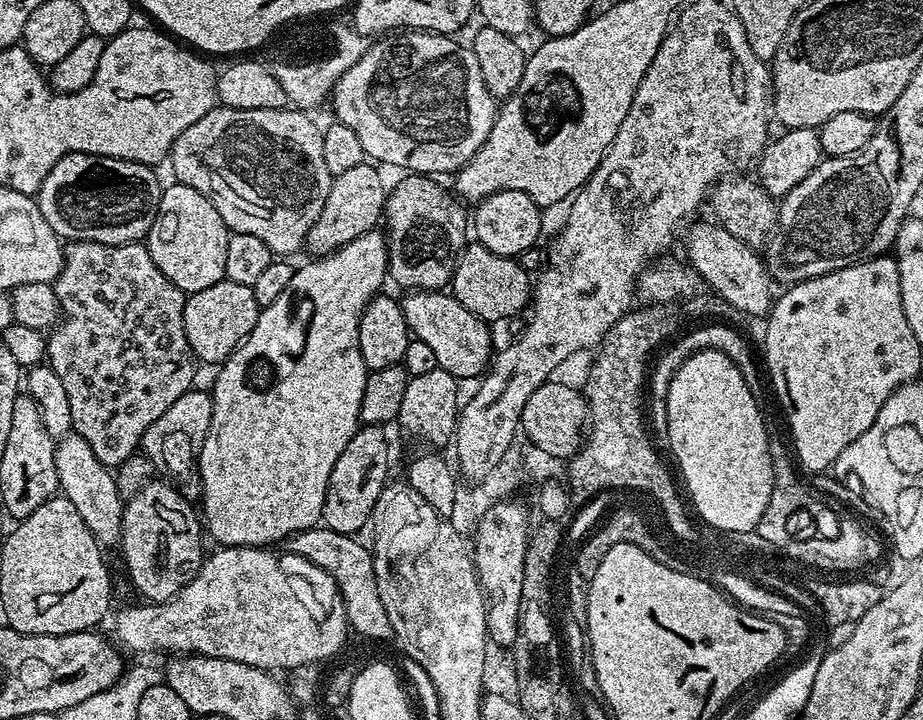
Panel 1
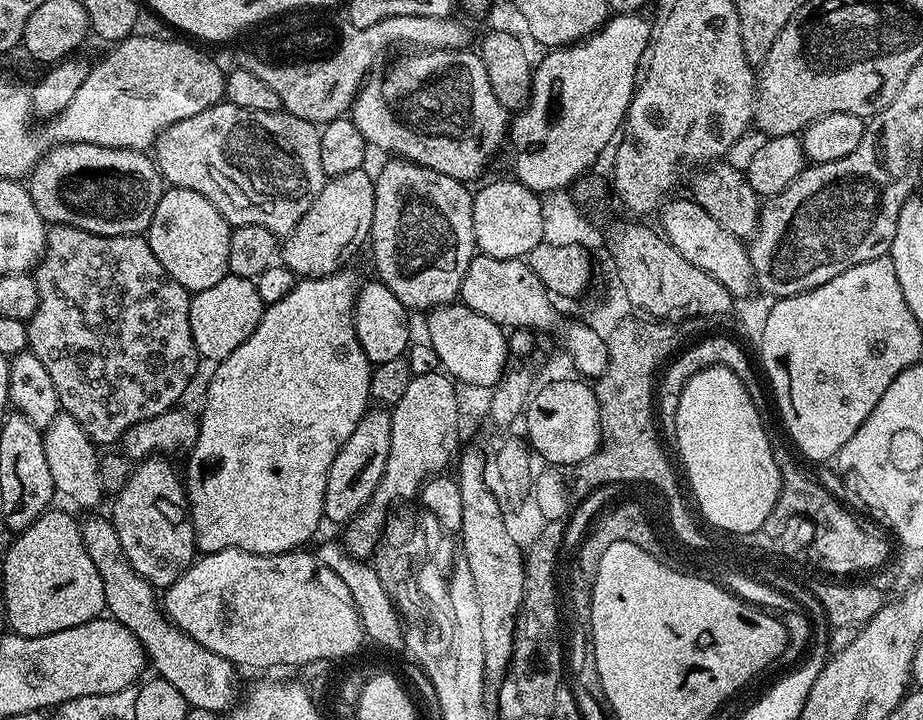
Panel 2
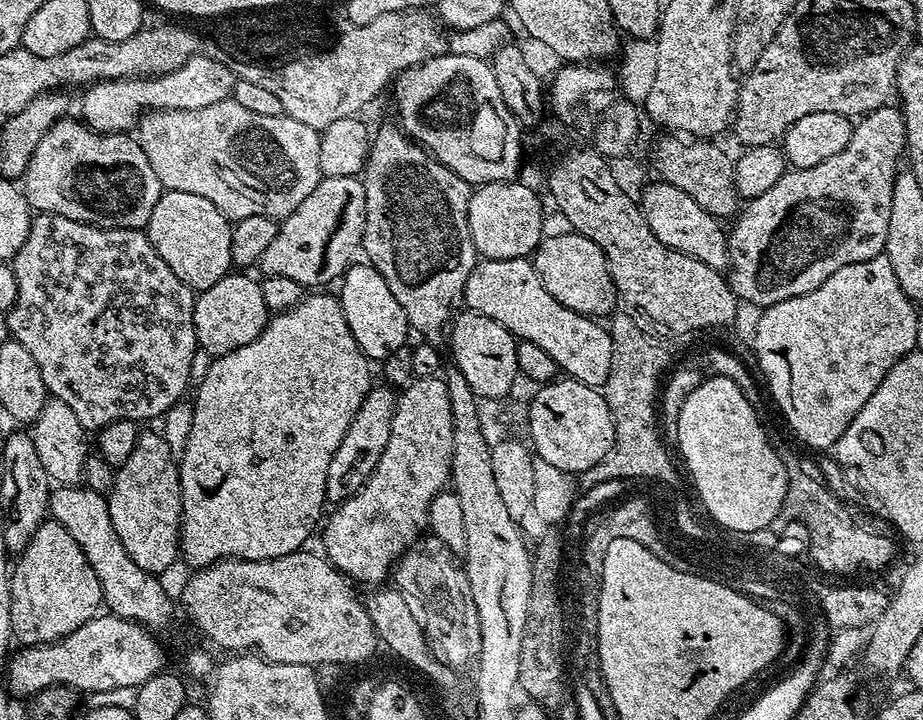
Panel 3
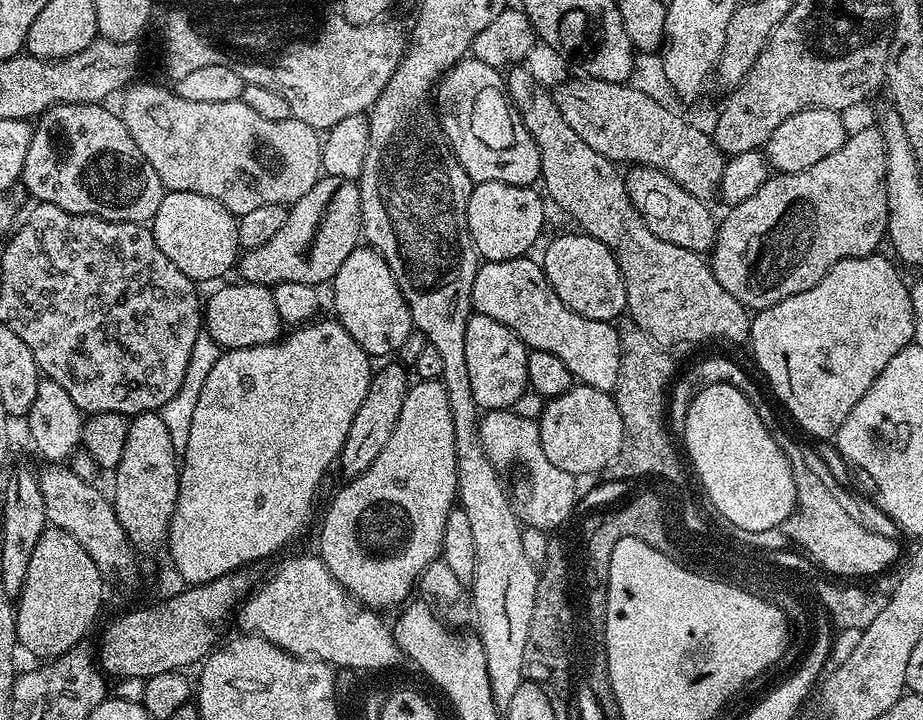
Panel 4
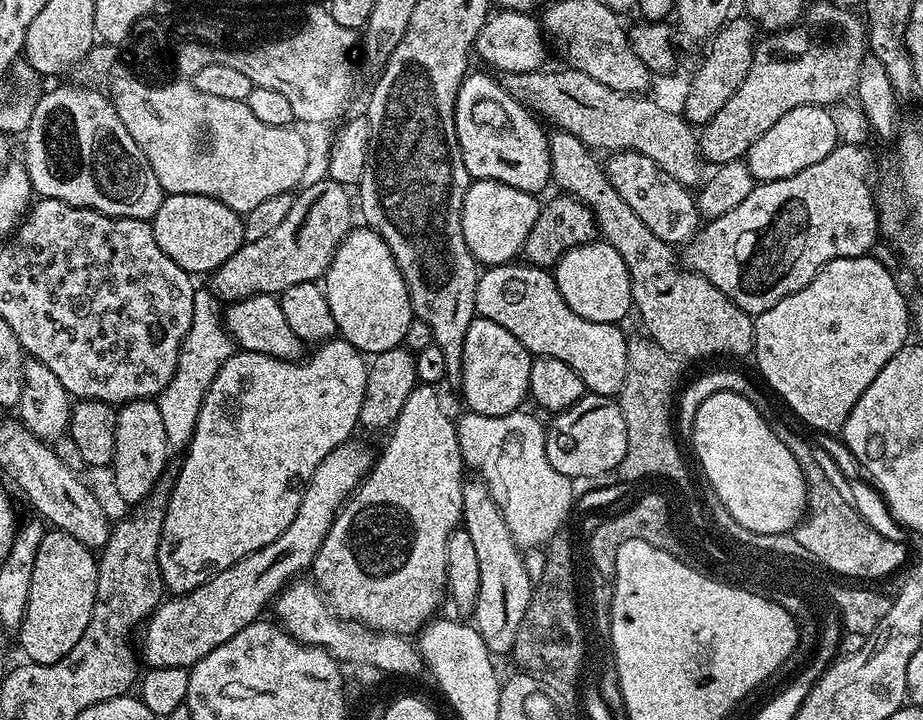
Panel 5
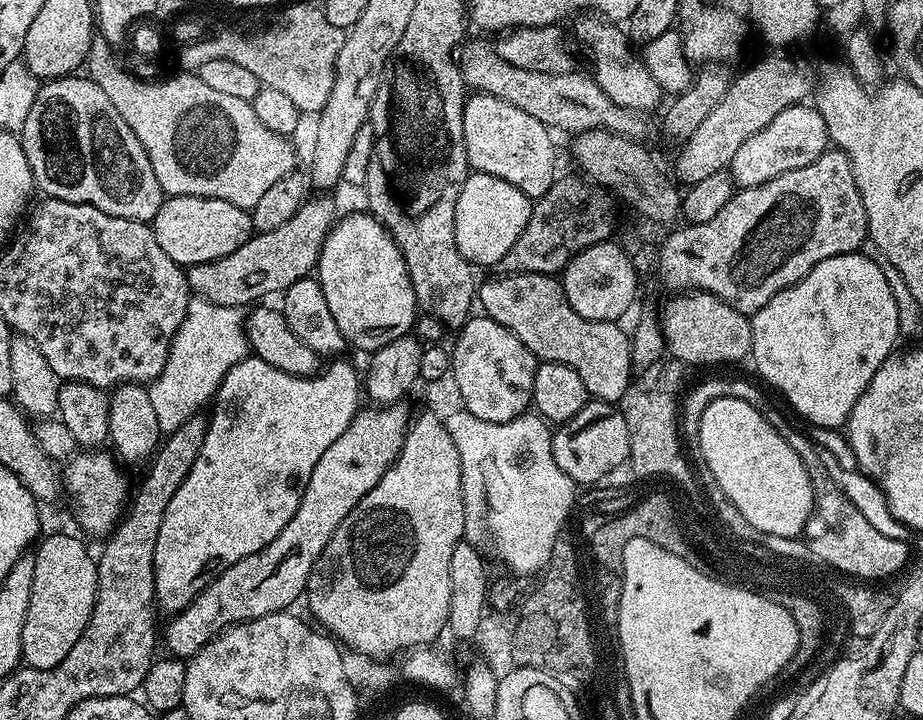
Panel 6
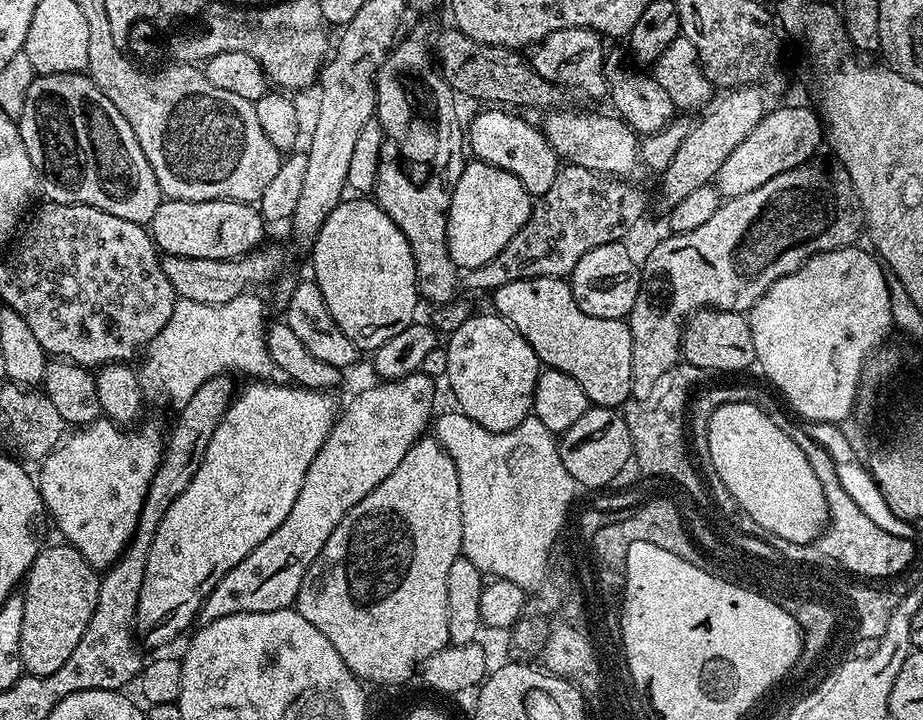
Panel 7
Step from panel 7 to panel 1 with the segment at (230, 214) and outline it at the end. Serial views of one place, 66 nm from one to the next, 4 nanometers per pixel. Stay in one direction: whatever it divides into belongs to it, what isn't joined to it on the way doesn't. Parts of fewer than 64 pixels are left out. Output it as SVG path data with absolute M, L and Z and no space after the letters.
M172 182L172 185L165 187L160 193L158 210L154 222L150 226L146 237L146 243L150 250L150 258L154 258L154 266L166 274L178 290L186 294L206 290L206 286L214 286L218 281L225 279L224 271L226 270L226 246L229 238L228 227L222 222L218 210L198 190L179 182Z

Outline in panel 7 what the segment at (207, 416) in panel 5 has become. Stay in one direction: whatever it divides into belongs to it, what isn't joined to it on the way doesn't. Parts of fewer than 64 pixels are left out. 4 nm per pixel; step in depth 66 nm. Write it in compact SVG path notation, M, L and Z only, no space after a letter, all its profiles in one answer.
M248 382L241 392L239 389L233 395L232 405L226 410L222 422L218 422L210 446L206 446L198 474L194 474L190 486L174 498L174 506L166 510L166 518L162 518L154 542L150 542L136 611L136 631L142 637L145 649L160 648L179 632L187 633L197 623L200 607L206 602L210 590L214 590L214 586L218 586L224 575L234 570L254 546L266 542L266 538L286 522L286 514L290 514L294 498L298 498L298 490L302 490L302 478L306 478L314 454L318 454L336 423L338 404L336 408L336 400L332 397L335 395L331 391L314 391L288 382L274 383Z

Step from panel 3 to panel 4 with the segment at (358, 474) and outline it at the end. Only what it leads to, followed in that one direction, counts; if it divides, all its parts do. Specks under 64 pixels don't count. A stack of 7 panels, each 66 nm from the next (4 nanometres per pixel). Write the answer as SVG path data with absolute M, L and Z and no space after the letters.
M399 362L388 364L385 368L377 367L372 373L372 381L366 390L366 398L362 398L362 406L358 406L358 414L354 414L354 422L350 422L350 434L346 434L344 449L338 457L338 468L344 478L361 476L382 454L386 442L390 442L390 434L394 434L394 426L398 422L398 414L402 414L402 402L410 387L409 369Z

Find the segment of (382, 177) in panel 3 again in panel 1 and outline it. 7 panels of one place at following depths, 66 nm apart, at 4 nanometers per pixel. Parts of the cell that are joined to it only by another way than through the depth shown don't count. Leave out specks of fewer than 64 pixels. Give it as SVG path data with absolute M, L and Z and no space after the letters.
M408 174L403 178L405 180L398 181L393 188L391 185L384 201L382 217L382 228L388 242L388 275L391 283L396 283L398 287L404 288L403 290L421 292L438 292L447 289L452 282L456 261L459 260L460 253L464 251L470 240L469 213L464 213L465 205L436 181L439 179L428 174Z

